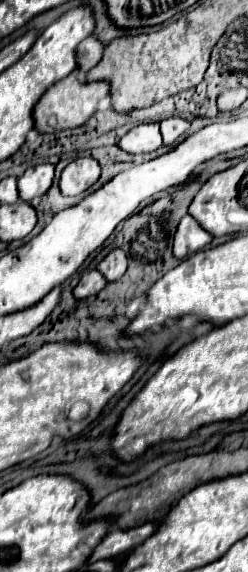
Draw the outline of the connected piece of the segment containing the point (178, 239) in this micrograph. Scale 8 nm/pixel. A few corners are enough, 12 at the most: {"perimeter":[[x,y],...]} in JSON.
{"perimeter":[[192,216],[174,234],[174,256],[186,258],[208,246],[212,234]]}

